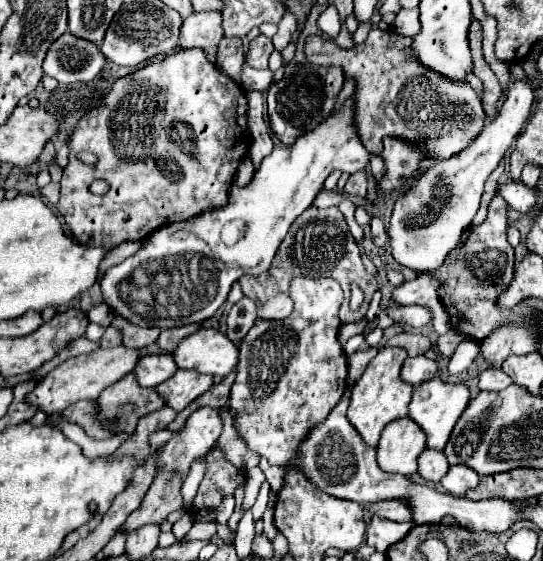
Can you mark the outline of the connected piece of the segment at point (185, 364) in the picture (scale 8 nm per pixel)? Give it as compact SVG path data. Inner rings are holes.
M202 328L178 344L174 358L178 368L224 378L238 366L238 344L214 328Z

